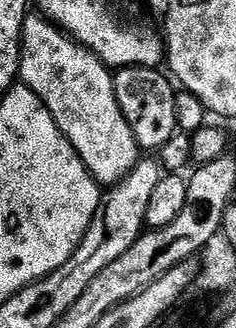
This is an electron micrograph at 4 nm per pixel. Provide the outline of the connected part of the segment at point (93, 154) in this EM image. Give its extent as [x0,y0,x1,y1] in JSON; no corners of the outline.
[18,16,140,188]

